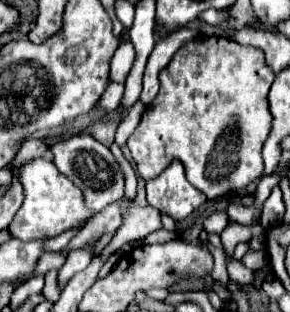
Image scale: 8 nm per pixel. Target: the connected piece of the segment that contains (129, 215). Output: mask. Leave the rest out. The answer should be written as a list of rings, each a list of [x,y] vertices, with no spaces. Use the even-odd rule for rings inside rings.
[[[115,143],[111,145],[111,153],[119,159],[119,167],[125,175],[125,195],[123,199],[119,201],[121,203],[121,217],[123,217],[123,225],[119,227],[115,239],[112,239],[107,244],[103,251],[101,251],[102,257],[107,260],[115,250],[119,249],[125,241],[131,241],[131,239],[137,239],[137,237],[143,237],[155,229],[161,229],[161,215],[157,209],[153,207],[137,207],[133,203],[135,199],[135,189],[137,189],[137,177],[135,177],[135,171],[133,167],[129,165],[129,161],[123,157],[120,147],[117,147]]]

